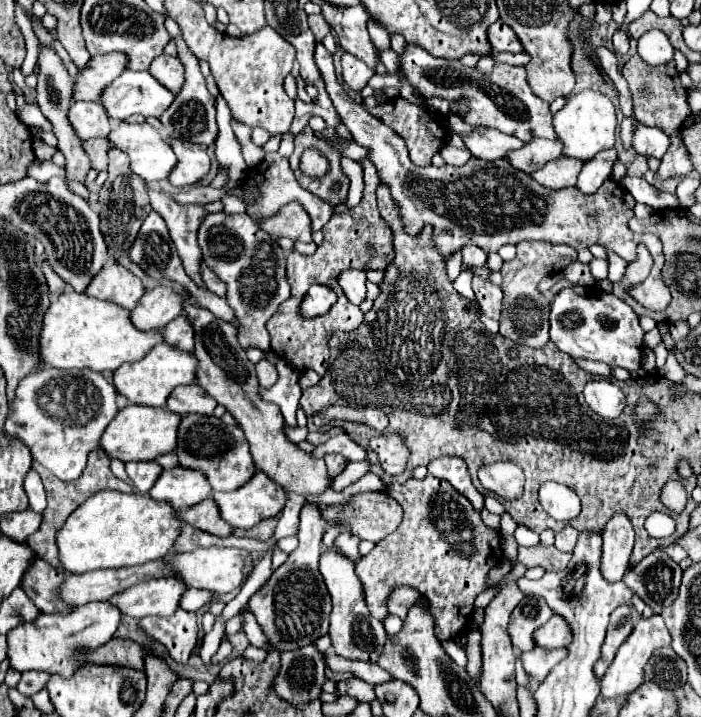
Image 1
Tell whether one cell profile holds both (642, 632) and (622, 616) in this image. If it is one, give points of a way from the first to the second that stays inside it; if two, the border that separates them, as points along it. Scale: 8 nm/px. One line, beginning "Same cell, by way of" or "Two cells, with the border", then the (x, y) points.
Two cells, with the border (598, 680), (604, 677), (610, 664), (614, 661), (618, 648), (628, 638), (630, 632), (632, 632), (636, 618)

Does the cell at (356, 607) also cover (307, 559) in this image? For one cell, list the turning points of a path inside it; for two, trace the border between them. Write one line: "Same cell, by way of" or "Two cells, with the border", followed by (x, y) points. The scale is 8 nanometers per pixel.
Two cells, with the border (324, 548), (319, 561), (319, 569), (326, 583), (327, 591), (330, 593), (332, 603), (328, 633)

